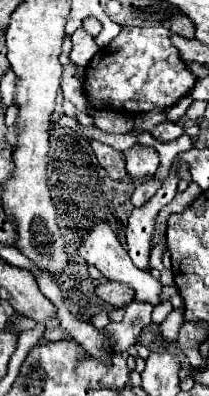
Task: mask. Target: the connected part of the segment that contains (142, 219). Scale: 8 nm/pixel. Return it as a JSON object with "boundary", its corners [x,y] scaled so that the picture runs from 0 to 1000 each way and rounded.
{"boundary":[[[818,424],[809,449],[770,465],[751,490],[694,515],[694,525],[675,520],[675,530],[627,535],[598,586],[608,586],[608,636],[636,652],[646,672],[713,677],[713,641],[742,596],[742,545],[789,515],[809,515],[837,500],[847,460],[856,460],[856,439]]]}

